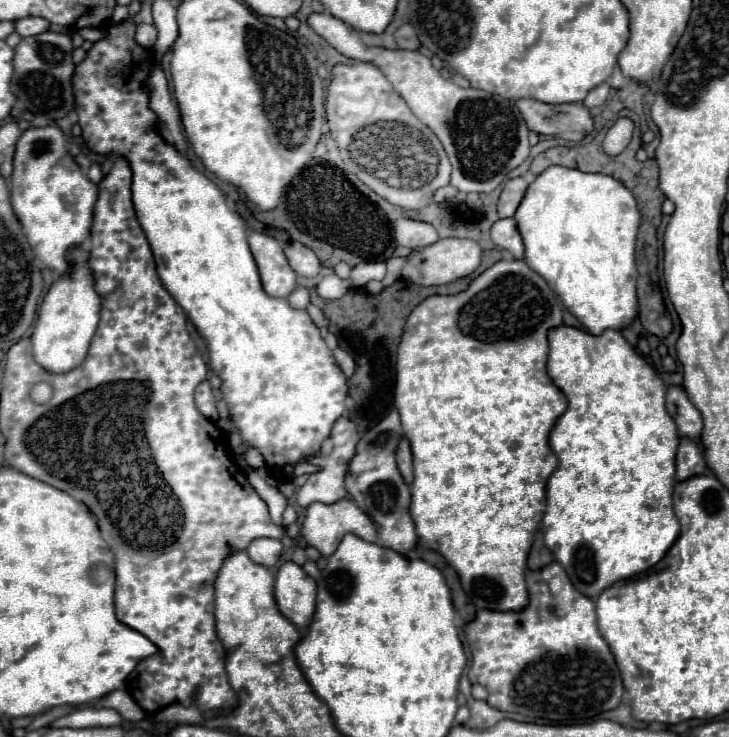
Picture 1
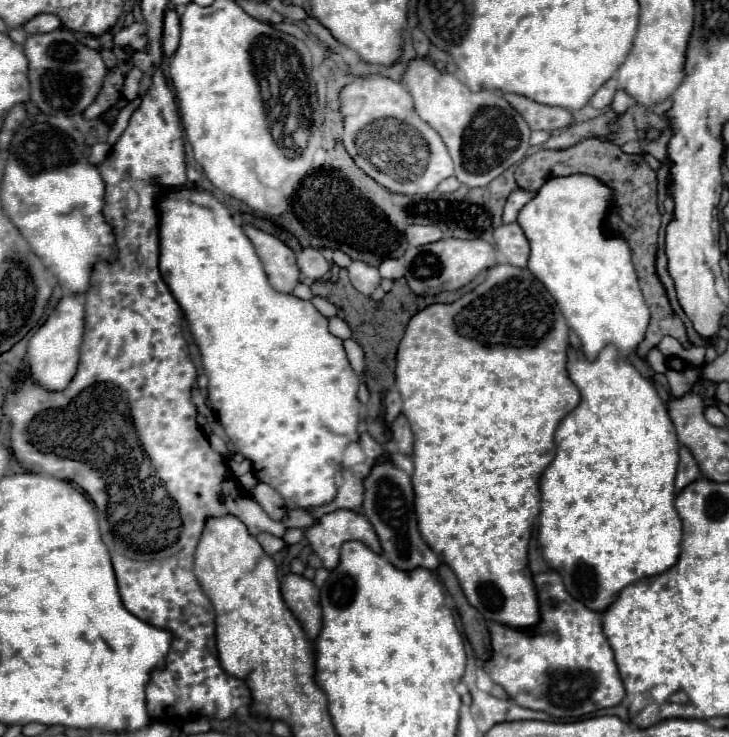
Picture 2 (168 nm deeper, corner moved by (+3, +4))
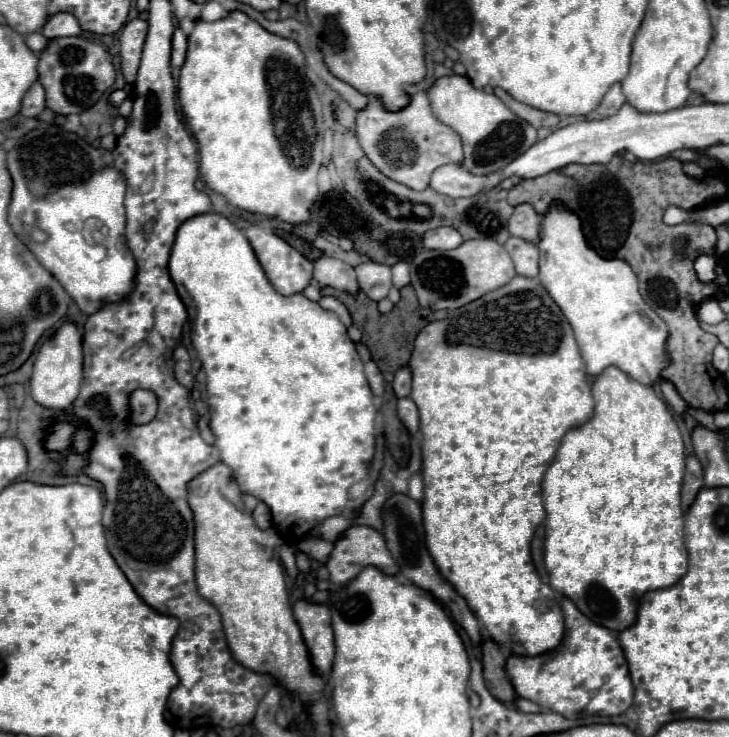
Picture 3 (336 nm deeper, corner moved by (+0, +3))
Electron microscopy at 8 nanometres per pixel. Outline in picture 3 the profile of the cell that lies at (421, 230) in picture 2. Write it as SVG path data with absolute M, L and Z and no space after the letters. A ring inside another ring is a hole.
M452 227L430 229L430 231L426 231L422 235L422 245L426 249L442 249L442 251L446 251L450 247L458 247L458 243L462 243L462 237Z

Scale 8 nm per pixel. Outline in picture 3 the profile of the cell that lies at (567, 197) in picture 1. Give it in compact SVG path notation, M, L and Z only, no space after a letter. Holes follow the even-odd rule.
M554 201L548 211L540 219L540 273L538 279L550 293L550 297L558 303L566 319L570 321L574 329L574 337L580 347L580 355L586 363L586 371L590 377L600 375L602 369L608 365L616 365L636 381L644 385L652 385L658 377L660 371L668 363L668 355L664 353L664 343L668 335L666 323L644 303L642 295L638 293L638 277L634 275L632 267L624 259L604 259L600 257L586 241L582 233L582 221L580 217L568 209L562 201Z

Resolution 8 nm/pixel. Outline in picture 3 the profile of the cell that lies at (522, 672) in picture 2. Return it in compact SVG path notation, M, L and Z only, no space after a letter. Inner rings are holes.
M562 601L562 611L566 619L566 635L562 643L536 657L508 655L506 673L514 685L518 697L530 699L544 711L554 711L566 719L586 719L590 715L620 715L634 699L634 689L628 673L628 663L616 635L586 619L582 611L570 601Z

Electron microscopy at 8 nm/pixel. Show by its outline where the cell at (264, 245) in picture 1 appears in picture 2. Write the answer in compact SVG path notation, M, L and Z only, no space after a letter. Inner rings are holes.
M247 226L245 234L253 242L271 286L277 292L293 292L301 276L295 262L295 252L289 246L285 246L279 238L255 226Z

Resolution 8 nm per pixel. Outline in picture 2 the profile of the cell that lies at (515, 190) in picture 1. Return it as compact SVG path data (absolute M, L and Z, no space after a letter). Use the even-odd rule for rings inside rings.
M515 188L515 190L511 192L511 196L507 198L505 212L503 212L503 224L511 224L511 222L515 222L519 210L521 210L529 200L531 200L531 194L527 194L525 190Z

